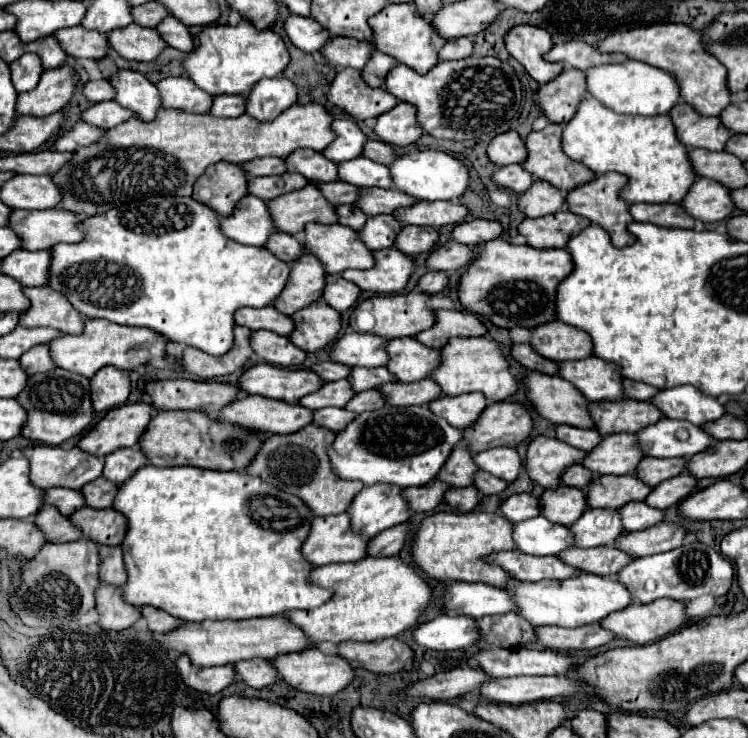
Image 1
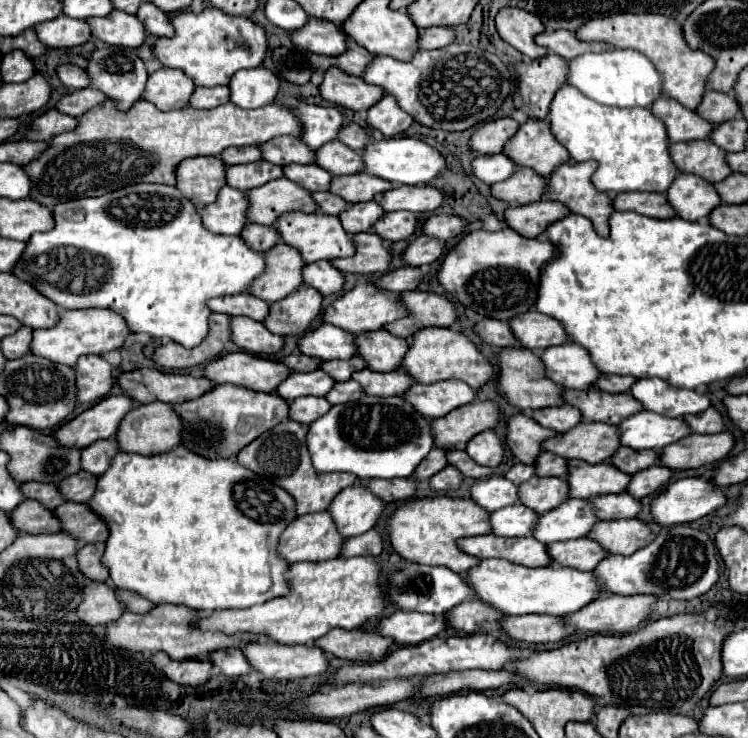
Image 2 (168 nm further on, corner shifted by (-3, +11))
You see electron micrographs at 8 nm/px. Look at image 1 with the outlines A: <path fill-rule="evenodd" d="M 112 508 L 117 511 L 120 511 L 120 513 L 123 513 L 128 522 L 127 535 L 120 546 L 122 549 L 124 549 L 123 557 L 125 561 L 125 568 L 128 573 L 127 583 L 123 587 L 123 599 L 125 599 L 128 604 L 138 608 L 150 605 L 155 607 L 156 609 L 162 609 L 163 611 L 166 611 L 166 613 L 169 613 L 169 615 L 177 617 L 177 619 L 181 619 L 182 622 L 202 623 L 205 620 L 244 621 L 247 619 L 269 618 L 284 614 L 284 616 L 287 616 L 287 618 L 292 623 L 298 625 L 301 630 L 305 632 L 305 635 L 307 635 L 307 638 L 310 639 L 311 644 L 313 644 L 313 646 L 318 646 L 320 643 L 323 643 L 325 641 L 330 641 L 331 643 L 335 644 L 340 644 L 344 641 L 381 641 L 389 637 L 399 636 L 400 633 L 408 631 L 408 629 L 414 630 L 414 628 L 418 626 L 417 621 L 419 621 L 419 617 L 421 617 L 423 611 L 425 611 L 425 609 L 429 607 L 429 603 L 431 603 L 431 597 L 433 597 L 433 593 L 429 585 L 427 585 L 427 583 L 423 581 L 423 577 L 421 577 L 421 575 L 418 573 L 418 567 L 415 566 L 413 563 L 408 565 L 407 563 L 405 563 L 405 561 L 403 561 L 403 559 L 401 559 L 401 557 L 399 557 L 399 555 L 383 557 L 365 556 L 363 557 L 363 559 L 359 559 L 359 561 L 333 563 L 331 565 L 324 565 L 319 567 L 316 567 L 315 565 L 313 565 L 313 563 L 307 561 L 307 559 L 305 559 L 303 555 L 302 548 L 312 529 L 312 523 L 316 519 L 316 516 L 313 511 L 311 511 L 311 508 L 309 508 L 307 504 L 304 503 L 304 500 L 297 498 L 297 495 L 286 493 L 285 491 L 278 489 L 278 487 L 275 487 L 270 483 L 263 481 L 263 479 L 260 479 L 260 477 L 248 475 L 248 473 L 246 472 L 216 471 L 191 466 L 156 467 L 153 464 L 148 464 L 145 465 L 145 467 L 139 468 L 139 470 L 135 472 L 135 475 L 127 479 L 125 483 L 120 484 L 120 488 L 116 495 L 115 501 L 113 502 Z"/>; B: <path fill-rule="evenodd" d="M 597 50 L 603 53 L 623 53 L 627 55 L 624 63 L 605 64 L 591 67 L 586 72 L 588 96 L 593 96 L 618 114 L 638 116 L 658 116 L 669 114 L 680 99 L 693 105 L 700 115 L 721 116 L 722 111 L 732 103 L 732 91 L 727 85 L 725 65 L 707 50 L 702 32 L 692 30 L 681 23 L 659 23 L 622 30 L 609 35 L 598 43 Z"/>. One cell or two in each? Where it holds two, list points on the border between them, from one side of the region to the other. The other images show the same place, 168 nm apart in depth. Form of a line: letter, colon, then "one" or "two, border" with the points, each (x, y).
A: two, border (315, 566), (310, 579), (333, 594), (312, 609), (291, 609), (284, 614)
B: two, border (628, 58), (644, 61), (671, 73), (677, 79), (680, 89), (679, 96), (681, 98)

